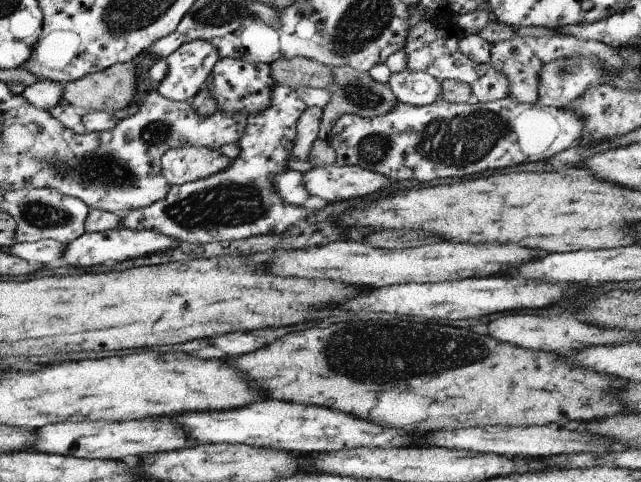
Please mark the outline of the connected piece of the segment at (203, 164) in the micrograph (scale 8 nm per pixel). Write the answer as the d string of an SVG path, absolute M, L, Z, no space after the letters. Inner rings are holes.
M180 144L164 152L161 158L163 177L171 185L183 185L226 170L232 164L230 158L220 154L219 149Z

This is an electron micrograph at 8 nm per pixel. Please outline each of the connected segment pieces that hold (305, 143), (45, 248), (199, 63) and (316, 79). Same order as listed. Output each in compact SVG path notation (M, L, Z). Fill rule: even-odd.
M306 107L304 114L297 122L297 133L294 139L292 154L298 160L309 160L310 149L314 141L318 139L320 120L322 120L323 109Z
M39 240L33 243L14 243L9 248L9 253L12 256L23 258L31 263L38 263L42 265L50 264L52 260L62 258L66 250L65 244L60 244L55 240Z
M192 40L184 43L165 59L168 72L156 89L168 100L190 102L205 85L218 60L218 51L212 42Z
M294 57L290 60L277 60L271 64L272 78L276 85L286 85L297 91L298 88L317 88L328 91L334 82L334 72L315 60Z

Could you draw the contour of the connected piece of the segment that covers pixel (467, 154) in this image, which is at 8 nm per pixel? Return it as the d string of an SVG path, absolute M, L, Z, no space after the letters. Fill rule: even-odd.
M438 98L436 102L432 102L430 106L412 106L411 104L397 102L396 106L392 110L389 110L386 114L375 116L374 118L360 117L356 115L344 114L332 126L330 134L328 134L327 142L334 148L336 152L336 164L338 166L361 166L366 170L372 170L386 178L390 178L392 181L399 182L400 180L416 180L420 183L430 182L432 180L438 180L439 178L464 178L466 176L472 176L472 174L480 174L488 170L502 170L502 168L508 168L510 166L527 164L530 162L540 162L550 160L552 156L556 156L562 150L566 148L572 148L580 141L582 136L582 130L584 130L584 120L580 116L576 116L574 110L566 109L558 110L556 107L541 106L538 103L528 104L521 102L514 102L512 98L503 98L498 101L488 101L480 103L477 101L471 101L468 103L451 103L445 101L443 98Z

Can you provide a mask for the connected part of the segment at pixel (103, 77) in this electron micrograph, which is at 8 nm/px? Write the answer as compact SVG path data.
M138 61L116 63L106 70L87 74L80 80L67 82L63 89L63 99L72 106L81 108L83 112L106 111L114 113L116 110L127 108L134 102L137 93L138 83L136 81L136 69Z

